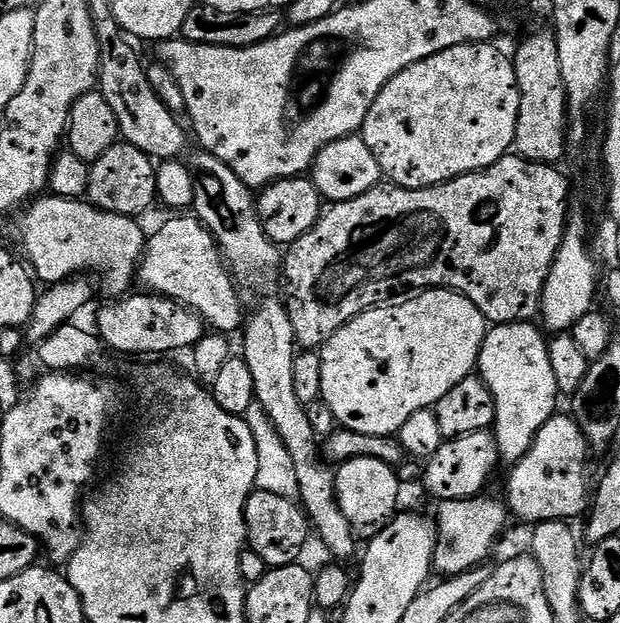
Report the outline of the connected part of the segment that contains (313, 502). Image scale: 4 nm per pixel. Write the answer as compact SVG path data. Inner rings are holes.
M191 152L188 157L192 179L196 183L193 212L218 242L237 288L242 291L247 289L258 297L266 297L251 313L249 310L244 321L244 332L241 334L243 337L240 353L252 371L255 402L264 407L268 419L272 419L272 427L280 431L280 439L284 439L284 447L288 447L292 463L296 463L300 504L311 526L316 530L316 537L326 544L328 552L335 553L338 557L350 557L354 553L356 530L350 526L348 519L344 519L344 511L340 511L334 486L335 470L320 456L320 441L314 438L314 425L306 414L309 413L307 406L302 405L300 399L296 399L296 386L292 380L292 367L296 356L292 319L285 304L270 297L280 289L283 254L264 231L262 221L258 218L256 197L251 186L244 184L223 161L216 159L214 153L197 152Z

